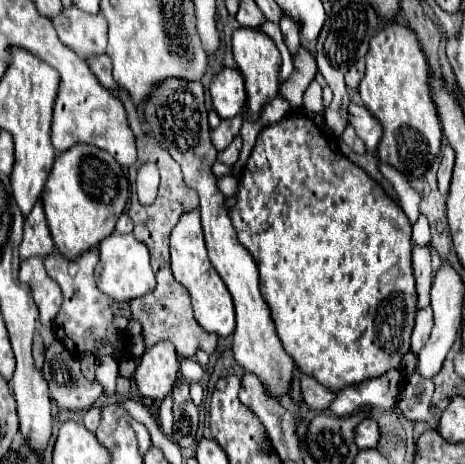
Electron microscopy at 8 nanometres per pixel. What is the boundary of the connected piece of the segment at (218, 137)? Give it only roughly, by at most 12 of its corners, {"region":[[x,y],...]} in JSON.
{"region":[[241,116],[221,120],[211,130],[211,144],[225,150],[239,134]]}

